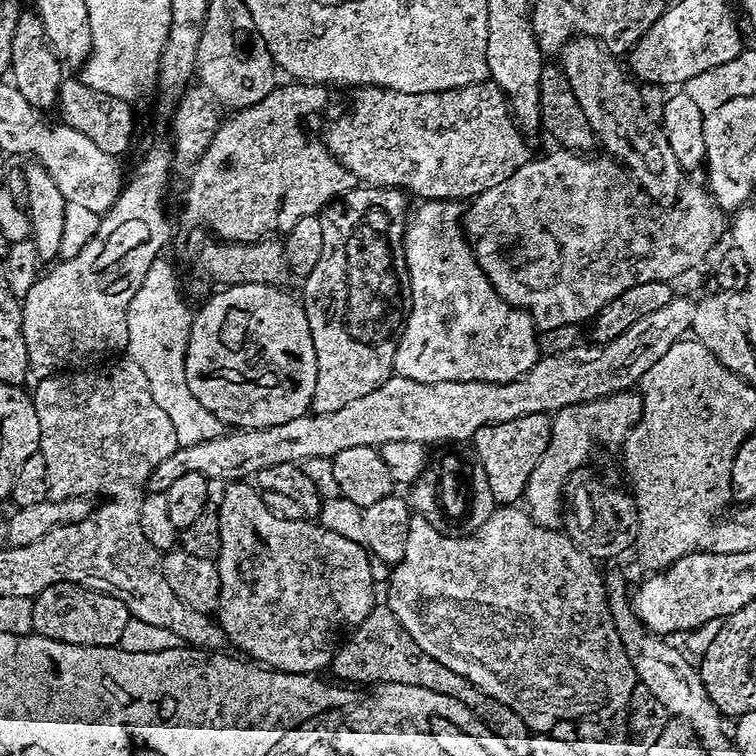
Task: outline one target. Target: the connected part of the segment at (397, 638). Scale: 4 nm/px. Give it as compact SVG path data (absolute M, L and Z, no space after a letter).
M373 607L372 613L357 628L347 633L343 644L337 649L330 665L330 672L337 676L333 676L337 681L347 682L352 686L409 684L412 688L424 688L425 693L450 694L452 698L458 698L469 704L481 720L491 724L499 736L506 738L508 745L517 754L524 754L528 747L530 749L533 747L533 737L528 737L530 735L528 723L513 708L506 706L506 702L498 698L488 696L474 682L470 682L462 674L456 674L454 670L436 660L432 653L421 647L416 636L405 627L401 617L391 607L388 607L389 609L380 607Z

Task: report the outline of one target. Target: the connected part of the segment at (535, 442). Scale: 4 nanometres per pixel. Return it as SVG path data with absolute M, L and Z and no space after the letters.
M528 410L524 412L525 416L483 423L470 437L471 443L476 443L475 459L482 470L486 470L486 482L490 482L490 490L501 505L513 505L523 497L530 474L547 447L552 432L552 420L544 412L546 411Z

